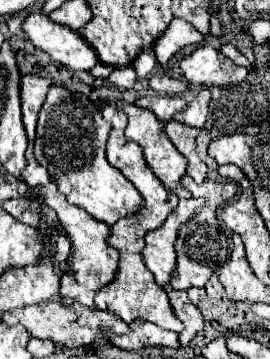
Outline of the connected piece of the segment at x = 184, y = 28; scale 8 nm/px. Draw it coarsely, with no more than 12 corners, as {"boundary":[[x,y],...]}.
{"boundary":[[172,20],[156,40],[154,52],[164,66],[184,46],[204,36],[186,20]]}

